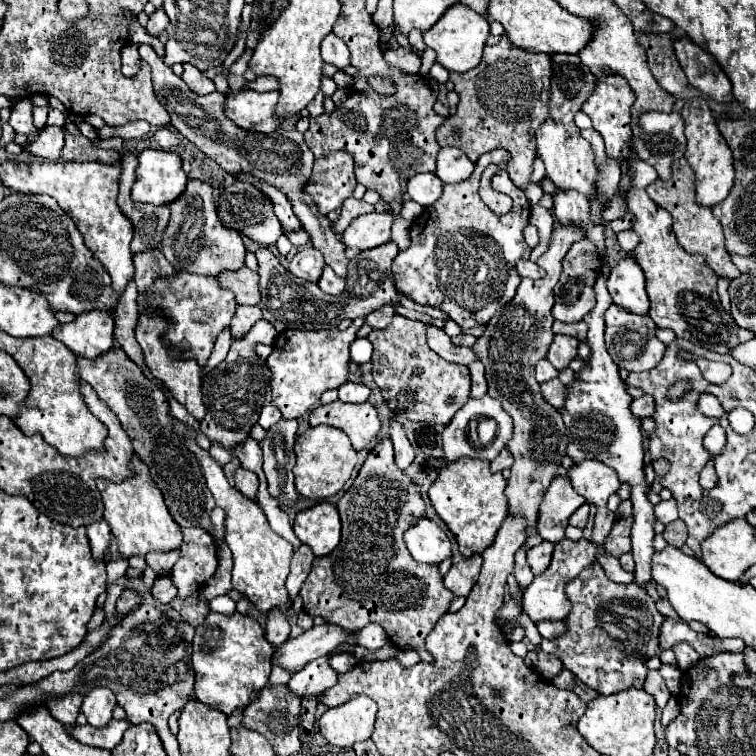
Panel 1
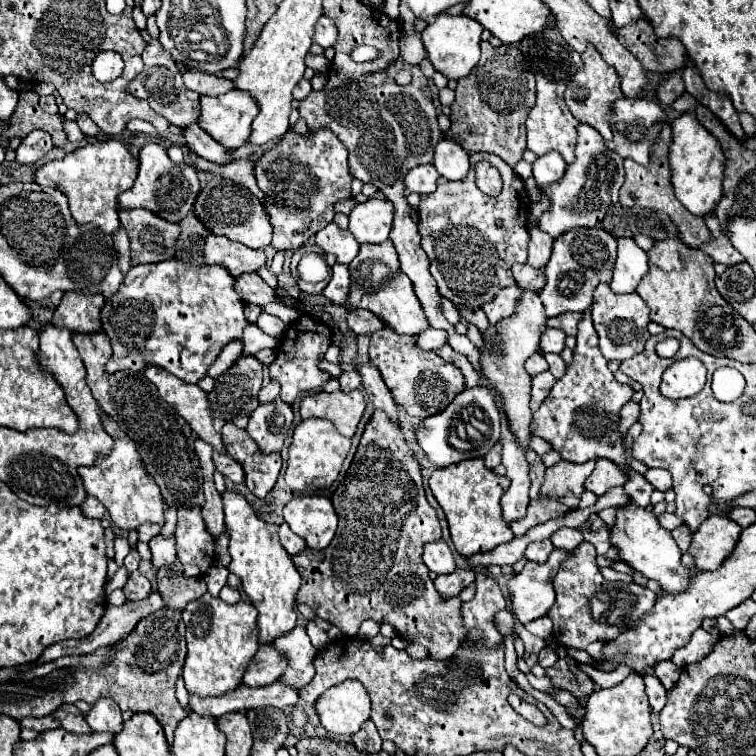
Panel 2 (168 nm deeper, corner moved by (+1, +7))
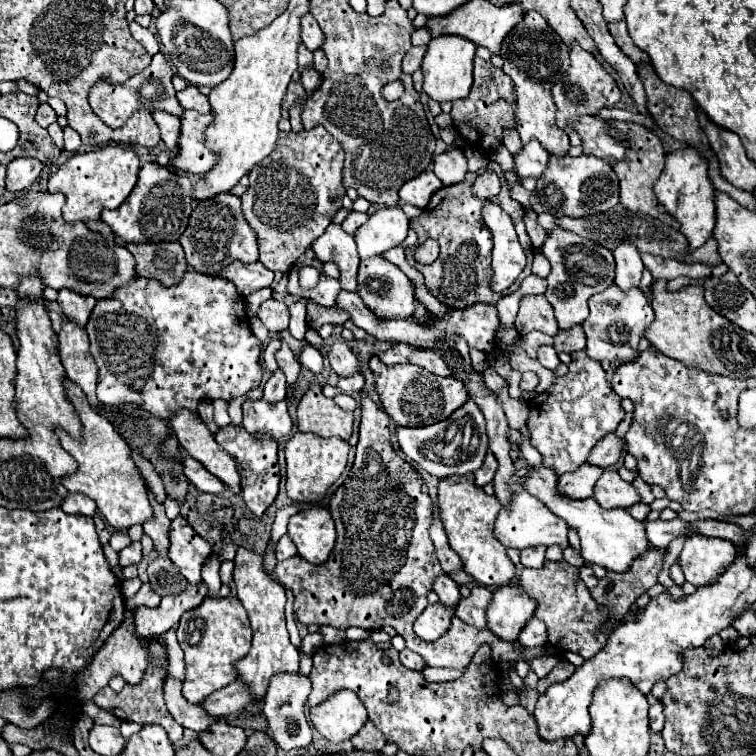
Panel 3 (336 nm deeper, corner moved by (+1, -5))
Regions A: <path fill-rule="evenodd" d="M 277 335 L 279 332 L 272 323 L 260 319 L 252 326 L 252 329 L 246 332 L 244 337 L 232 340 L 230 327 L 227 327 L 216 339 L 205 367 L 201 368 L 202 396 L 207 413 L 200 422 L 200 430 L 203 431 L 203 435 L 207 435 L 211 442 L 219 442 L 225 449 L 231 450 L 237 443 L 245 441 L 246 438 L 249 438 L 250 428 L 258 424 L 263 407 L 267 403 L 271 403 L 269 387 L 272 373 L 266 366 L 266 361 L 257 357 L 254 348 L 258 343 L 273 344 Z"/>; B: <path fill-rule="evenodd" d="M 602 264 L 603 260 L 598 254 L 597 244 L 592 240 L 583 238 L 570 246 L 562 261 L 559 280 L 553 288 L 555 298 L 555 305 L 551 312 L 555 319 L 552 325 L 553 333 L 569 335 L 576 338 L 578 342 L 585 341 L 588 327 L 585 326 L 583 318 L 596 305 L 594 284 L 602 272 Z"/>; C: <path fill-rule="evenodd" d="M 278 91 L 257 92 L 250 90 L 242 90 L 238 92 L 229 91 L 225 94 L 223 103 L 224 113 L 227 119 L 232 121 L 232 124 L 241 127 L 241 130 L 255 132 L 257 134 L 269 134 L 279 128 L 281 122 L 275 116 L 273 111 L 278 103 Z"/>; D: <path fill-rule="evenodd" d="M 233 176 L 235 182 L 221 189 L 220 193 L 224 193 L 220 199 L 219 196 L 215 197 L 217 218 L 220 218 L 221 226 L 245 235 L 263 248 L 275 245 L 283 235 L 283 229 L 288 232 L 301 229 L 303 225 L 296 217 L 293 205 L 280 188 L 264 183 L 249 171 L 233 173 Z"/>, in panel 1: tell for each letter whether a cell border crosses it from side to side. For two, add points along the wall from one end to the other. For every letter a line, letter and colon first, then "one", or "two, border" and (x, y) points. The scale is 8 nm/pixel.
A: two, border (233, 340), (227, 355), (203, 377)
B: two, border (555, 320), (563, 322), (582, 320)
C: one
D: two, border (235, 181), (247, 182), (254, 186), (271, 203), (273, 212), (283, 228)

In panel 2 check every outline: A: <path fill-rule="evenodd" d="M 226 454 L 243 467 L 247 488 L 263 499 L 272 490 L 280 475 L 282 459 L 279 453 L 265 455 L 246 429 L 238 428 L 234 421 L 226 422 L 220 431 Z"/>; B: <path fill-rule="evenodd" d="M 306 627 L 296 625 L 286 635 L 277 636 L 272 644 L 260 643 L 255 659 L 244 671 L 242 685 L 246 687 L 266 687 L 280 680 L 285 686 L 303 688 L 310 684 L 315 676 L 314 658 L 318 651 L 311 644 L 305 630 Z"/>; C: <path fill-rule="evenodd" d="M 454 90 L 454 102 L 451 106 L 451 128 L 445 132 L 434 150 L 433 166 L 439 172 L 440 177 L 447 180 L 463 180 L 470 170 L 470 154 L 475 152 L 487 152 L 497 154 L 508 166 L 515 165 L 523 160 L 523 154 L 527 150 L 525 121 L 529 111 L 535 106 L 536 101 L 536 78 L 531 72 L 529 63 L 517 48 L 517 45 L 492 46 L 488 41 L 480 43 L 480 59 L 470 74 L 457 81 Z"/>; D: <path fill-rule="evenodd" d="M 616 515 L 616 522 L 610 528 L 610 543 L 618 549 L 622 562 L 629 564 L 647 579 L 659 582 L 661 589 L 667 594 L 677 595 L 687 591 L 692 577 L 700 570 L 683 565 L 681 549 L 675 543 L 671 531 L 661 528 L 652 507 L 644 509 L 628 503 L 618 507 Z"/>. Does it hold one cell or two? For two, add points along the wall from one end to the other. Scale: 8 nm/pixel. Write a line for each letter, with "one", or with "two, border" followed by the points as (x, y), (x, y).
A: one
B: two, border (272, 644), (287, 660), (287, 666), (279, 677), (280, 679)
C: two, border (444, 138), (452, 139), (469, 154)
D: one

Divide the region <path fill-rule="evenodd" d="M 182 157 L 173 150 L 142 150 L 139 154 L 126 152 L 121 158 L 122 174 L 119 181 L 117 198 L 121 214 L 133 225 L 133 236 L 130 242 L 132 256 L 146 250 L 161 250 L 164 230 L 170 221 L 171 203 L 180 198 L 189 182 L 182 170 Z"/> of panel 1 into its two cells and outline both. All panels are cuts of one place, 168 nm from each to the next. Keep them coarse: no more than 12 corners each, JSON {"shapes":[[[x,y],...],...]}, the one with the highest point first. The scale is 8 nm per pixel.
{"shapes":[[[173,150],[137,154],[132,202],[175,203],[189,182]],[[137,154],[121,158],[117,198],[132,256],[161,250],[169,206],[132,202]]]}

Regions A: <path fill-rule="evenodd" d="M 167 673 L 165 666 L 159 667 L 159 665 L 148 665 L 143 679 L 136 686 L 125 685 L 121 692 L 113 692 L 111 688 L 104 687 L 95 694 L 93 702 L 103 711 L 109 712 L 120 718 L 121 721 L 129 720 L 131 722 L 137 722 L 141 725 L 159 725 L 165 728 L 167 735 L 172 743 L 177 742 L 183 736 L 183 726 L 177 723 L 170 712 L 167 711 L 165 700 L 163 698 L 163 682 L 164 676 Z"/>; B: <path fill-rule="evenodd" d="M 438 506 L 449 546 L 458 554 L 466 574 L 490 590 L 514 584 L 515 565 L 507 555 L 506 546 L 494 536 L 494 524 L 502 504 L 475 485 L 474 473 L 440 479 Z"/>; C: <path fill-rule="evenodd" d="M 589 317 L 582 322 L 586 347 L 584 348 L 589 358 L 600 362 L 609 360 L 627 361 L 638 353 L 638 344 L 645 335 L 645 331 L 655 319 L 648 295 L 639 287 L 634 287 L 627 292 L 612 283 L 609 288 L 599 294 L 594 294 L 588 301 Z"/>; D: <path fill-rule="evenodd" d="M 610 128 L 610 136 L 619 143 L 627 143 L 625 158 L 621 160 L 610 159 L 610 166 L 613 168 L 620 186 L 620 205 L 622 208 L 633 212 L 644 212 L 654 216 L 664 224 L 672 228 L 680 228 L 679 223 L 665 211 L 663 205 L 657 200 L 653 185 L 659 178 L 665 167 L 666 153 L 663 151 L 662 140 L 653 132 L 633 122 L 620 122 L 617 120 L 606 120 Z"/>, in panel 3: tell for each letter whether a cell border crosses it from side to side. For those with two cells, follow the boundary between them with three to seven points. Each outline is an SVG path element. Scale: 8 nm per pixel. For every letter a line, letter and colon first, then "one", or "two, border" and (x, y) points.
A: one
B: one
C: one
D: one

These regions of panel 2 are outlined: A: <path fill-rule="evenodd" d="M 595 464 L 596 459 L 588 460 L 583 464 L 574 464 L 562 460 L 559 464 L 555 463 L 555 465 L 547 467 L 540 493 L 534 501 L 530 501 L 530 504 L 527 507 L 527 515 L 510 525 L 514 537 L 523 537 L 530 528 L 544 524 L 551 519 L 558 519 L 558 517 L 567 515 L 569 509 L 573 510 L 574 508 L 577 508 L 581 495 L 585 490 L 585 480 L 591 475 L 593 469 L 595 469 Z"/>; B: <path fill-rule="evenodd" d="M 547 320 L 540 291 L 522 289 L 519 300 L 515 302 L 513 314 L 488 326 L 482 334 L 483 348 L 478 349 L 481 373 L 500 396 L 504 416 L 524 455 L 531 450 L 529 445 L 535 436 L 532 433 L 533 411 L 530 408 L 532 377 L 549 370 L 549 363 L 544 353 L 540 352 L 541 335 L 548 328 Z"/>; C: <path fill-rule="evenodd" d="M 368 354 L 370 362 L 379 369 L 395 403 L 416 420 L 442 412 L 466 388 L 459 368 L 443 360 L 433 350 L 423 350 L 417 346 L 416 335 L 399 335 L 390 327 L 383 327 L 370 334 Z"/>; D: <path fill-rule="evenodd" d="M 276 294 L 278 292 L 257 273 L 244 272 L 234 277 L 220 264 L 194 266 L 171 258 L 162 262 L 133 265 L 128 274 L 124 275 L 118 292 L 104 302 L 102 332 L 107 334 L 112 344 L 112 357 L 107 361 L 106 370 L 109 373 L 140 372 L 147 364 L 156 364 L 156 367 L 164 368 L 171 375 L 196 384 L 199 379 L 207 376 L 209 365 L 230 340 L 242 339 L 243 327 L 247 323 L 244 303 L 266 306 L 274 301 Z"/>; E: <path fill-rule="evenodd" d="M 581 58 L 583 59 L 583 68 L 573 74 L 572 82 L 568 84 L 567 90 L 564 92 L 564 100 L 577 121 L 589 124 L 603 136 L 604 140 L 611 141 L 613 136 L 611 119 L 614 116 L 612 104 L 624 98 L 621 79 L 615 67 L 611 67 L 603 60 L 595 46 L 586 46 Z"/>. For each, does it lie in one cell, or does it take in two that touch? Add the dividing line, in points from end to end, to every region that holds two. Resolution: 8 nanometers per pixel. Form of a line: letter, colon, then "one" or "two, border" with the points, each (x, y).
A: two, border (538, 496), (556, 499), (570, 508)
B: two, border (539, 352), (535, 352), (524, 363), (524, 368), (531, 377)
C: one
D: two, border (234, 277), (233, 289), (244, 302)
E: one

